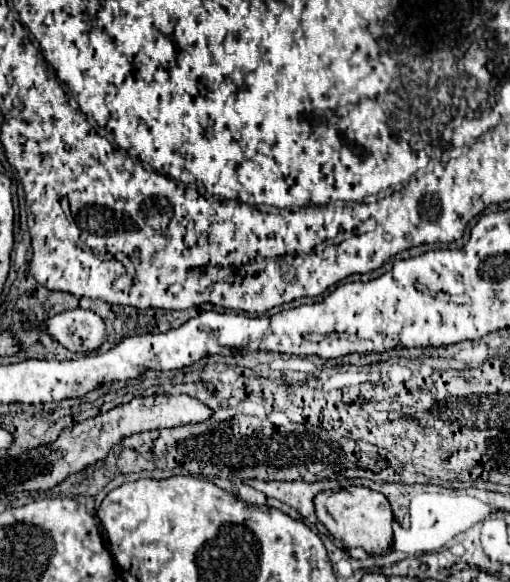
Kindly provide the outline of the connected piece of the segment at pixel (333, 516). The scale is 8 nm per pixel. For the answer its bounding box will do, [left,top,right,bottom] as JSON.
[314,486,392,554]

